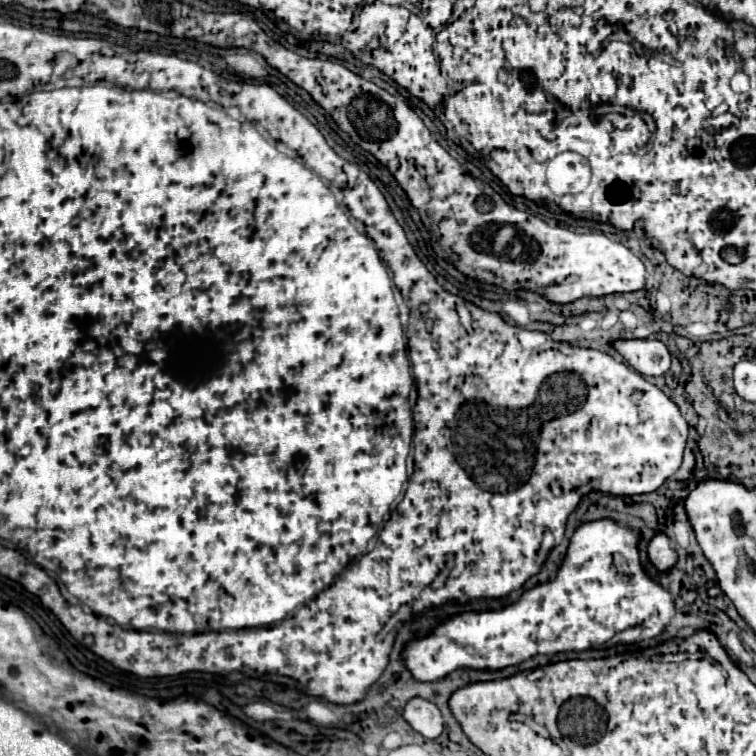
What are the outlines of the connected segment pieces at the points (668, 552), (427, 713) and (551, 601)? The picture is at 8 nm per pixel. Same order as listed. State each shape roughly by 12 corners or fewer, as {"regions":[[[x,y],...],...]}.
{"regions":[[[658,534],[648,544],[650,562],[668,570],[678,556],[670,540]],[[414,697],[402,712],[424,738],[442,734],[437,706]],[[580,524],[554,580],[502,610],[408,640],[416,682],[660,636],[674,596],[640,566],[640,530]]]}

